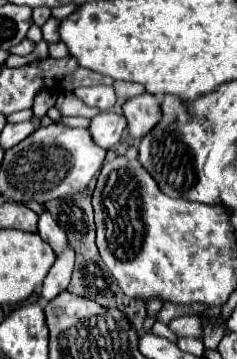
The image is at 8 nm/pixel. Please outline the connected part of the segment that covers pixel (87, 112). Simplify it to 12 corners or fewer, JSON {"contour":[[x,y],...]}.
{"contour":[[59,94],[55,108],[63,116],[93,118],[97,108],[75,94]]}

